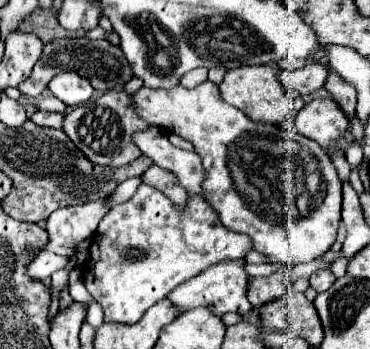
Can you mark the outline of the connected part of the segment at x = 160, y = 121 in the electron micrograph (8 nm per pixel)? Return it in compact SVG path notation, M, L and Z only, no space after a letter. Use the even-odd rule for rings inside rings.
M204 82L198 88L172 88L172 90L148 90L140 88L130 96L132 104L138 106L136 112L150 124L166 128L166 132L178 134L194 146L194 152L202 158L206 170L206 200L220 214L222 224L238 234L246 234L252 240L252 250L264 254L270 264L300 264L312 262L324 256L336 240L336 228L340 222L342 210L342 182L336 174L336 168L314 140L304 138L302 134L286 132L278 126L256 124L234 110L234 106L222 102L218 86ZM276 202L282 202L282 210L276 210Z

